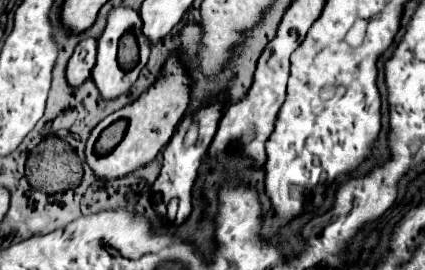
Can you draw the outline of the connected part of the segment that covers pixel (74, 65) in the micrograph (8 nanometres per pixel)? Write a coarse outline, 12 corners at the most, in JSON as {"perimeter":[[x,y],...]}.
{"perimeter":[[97,39],[79,41],[67,65],[73,87],[91,77]]}

